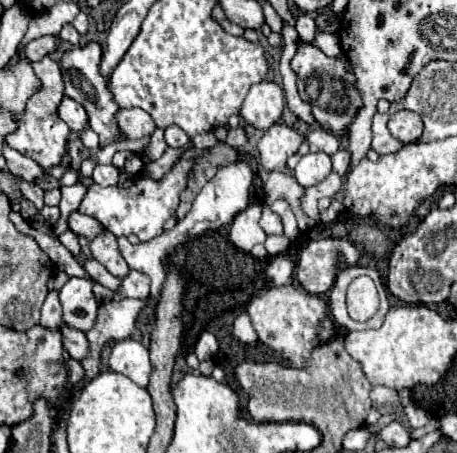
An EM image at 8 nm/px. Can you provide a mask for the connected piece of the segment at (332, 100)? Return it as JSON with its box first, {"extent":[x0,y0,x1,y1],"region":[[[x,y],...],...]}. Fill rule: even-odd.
{"extent":[290,42,362,134],"region":[[[304,42],[298,44],[298,52],[294,54],[290,66],[298,76],[300,96],[308,100],[308,104],[314,106],[312,114],[316,122],[320,122],[324,128],[330,128],[332,132],[344,134],[358,106],[362,106],[362,100],[358,98],[354,74],[346,72],[346,66],[340,58],[328,58],[320,48],[316,48],[314,44],[304,44]],[[306,86],[308,86],[308,94],[306,94]]]}

